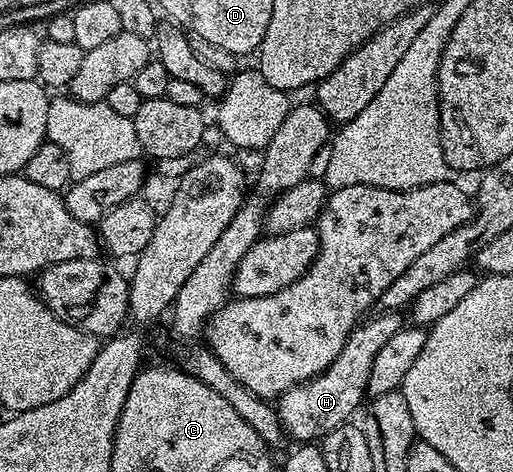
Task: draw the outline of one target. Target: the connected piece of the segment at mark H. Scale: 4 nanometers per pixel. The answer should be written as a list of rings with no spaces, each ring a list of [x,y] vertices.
[[[377,312],[366,317],[354,328],[351,336],[347,336],[343,352],[335,356],[335,360],[327,369],[310,382],[299,384],[281,395],[276,403],[277,414],[290,439],[298,438],[296,441],[301,444],[316,443],[324,438],[327,432],[346,425],[352,419],[349,417],[357,409],[362,409],[367,398],[367,376],[371,376],[371,363],[375,361],[375,356],[381,351],[383,344],[387,344],[387,340],[391,340],[391,336],[401,330],[401,316],[397,312]]]

